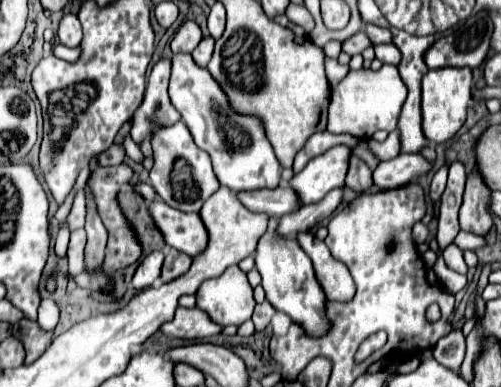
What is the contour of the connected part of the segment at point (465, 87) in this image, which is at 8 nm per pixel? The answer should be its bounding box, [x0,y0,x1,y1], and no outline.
[423,67,471,143]

